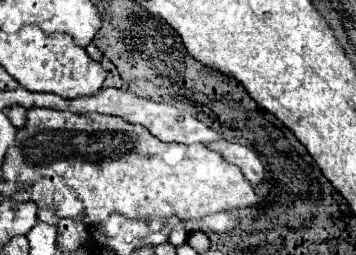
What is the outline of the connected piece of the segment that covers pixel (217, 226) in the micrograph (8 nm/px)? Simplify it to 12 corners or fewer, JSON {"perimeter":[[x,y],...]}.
{"perimeter":[[227,212],[187,222],[187,232],[229,232],[235,218]]}

